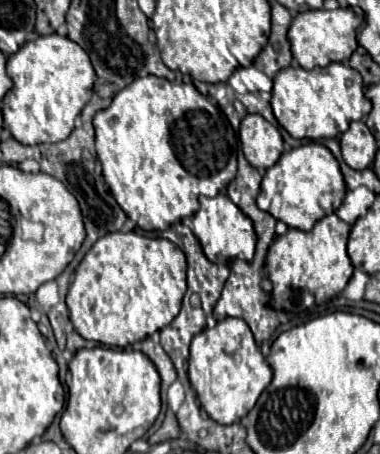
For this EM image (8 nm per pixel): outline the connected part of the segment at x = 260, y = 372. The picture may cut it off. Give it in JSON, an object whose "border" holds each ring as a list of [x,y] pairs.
{"border":[[[225,318],[215,328],[199,332],[191,340],[187,372],[203,410],[219,424],[239,422],[271,382],[271,368],[255,344],[247,322],[241,318]]]}

